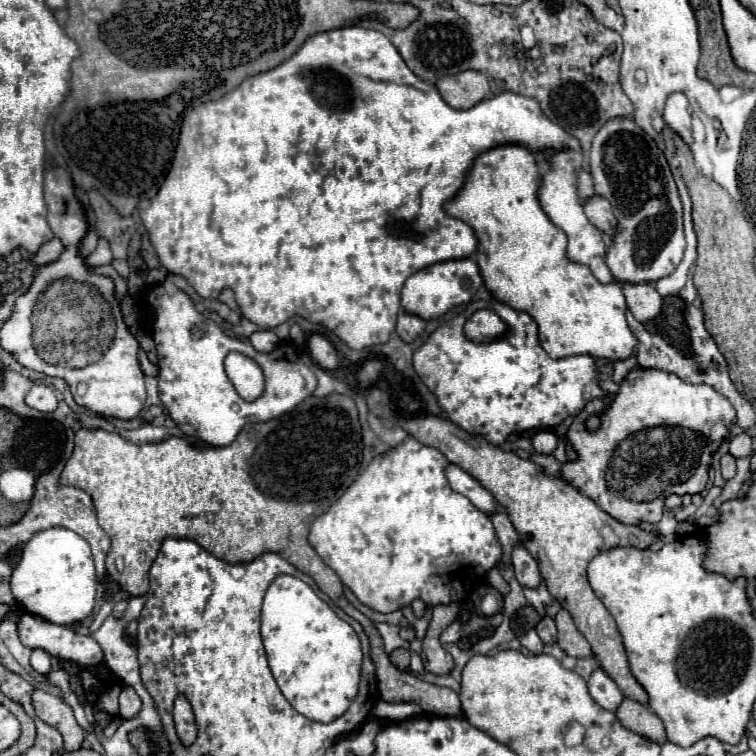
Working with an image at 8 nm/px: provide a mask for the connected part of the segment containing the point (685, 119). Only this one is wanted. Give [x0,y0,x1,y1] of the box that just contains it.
[663,93,691,143]

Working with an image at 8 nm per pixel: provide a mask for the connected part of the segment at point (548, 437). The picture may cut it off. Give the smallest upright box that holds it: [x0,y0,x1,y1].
[533,431,557,453]

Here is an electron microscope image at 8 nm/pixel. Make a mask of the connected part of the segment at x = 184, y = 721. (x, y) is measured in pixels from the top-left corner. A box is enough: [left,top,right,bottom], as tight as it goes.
[173,695,197,745]

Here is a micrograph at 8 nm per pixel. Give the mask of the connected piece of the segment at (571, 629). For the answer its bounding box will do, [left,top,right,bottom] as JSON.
[555,609,593,657]

